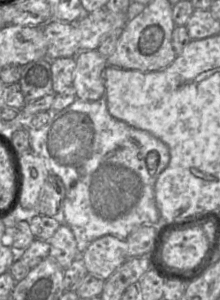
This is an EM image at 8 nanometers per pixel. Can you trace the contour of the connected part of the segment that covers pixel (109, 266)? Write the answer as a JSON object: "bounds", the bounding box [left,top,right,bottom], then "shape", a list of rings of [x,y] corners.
{"bounds":[82,235,128,280],"shape":[[[105,235],[93,241],[82,253],[87,273],[106,280],[128,259],[127,243]]]}

